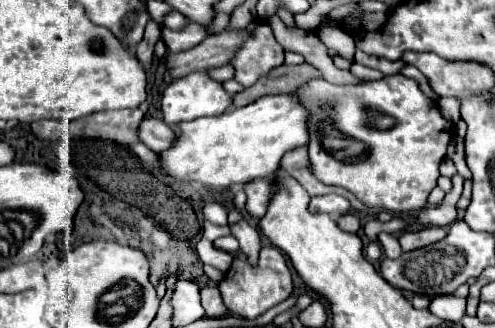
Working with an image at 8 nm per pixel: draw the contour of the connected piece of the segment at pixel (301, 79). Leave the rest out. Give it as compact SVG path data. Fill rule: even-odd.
M310 63L280 65L274 71L270 71L268 75L260 77L252 87L236 93L234 95L234 107L244 107L244 105L254 103L256 99L260 99L264 95L292 93L316 77L322 77L322 73L316 67L312 67Z

